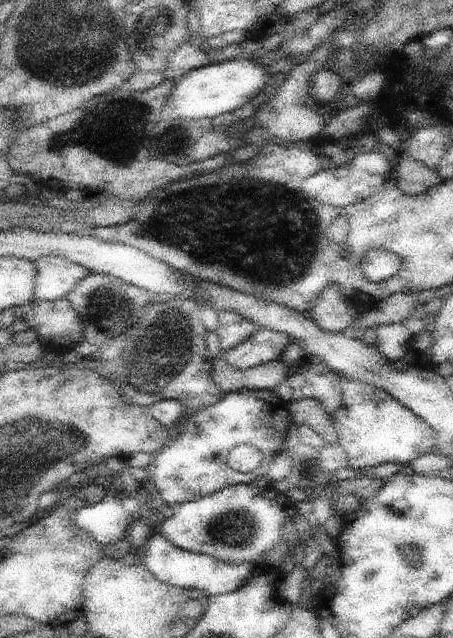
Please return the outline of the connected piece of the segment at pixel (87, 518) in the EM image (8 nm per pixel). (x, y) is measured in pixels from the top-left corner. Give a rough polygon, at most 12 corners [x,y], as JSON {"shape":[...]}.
{"shape":[[108,493],[75,516],[103,547],[128,537],[134,515]]}

